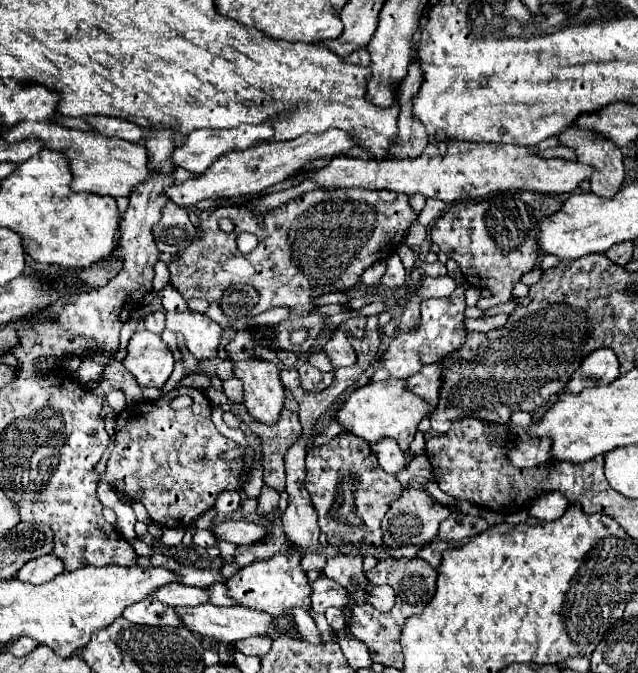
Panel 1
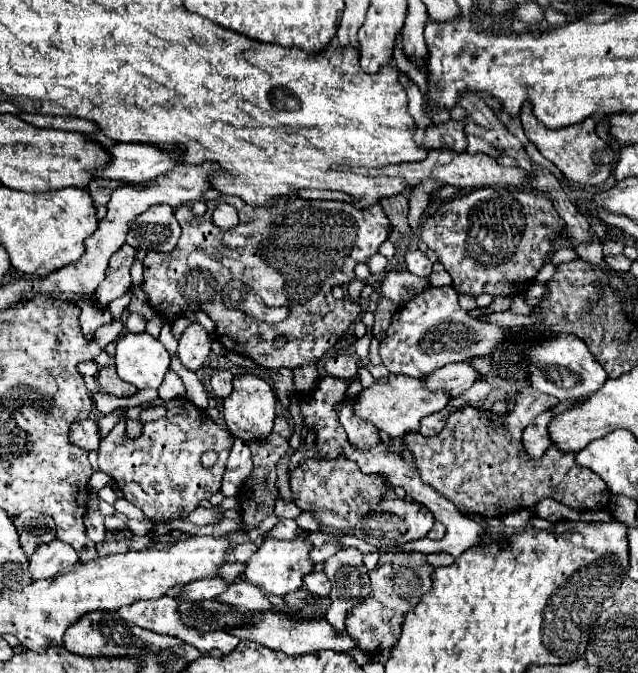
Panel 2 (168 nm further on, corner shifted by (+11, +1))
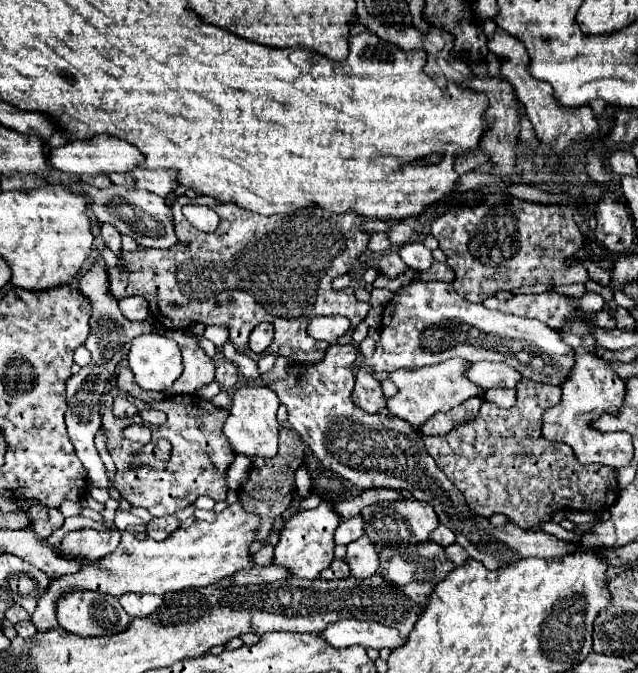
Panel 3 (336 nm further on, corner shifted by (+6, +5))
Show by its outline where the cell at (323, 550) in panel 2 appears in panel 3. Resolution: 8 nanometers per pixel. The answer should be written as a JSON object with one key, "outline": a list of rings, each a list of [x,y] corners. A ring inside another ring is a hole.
{"outline":[[[352,517],[350,521],[340,523],[340,527],[338,527],[336,533],[334,533],[334,543],[336,543],[336,545],[348,545],[348,543],[356,541],[356,539],[362,537],[362,535],[364,535],[362,519],[360,519],[360,517]]]}

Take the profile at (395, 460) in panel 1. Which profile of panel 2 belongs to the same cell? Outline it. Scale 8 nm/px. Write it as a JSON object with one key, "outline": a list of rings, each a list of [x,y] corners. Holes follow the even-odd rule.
{"outline":[[[351,395],[349,401],[343,405],[343,409],[339,411],[339,423],[343,425],[353,447],[369,449],[379,443],[379,431],[375,425],[369,425],[369,421],[361,421],[361,417],[353,413],[355,403],[357,403],[357,395]]]}

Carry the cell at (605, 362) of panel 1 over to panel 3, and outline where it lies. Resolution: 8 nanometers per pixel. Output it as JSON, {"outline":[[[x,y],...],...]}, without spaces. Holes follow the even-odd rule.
{"outline":[[[412,283],[400,289],[386,305],[382,315],[382,333],[376,343],[376,353],[366,365],[372,371],[418,369],[458,357],[466,363],[496,361],[516,369],[522,377],[562,385],[574,369],[574,347],[562,341],[562,335],[542,321],[488,311],[484,305],[466,301],[454,291],[452,283]]]}

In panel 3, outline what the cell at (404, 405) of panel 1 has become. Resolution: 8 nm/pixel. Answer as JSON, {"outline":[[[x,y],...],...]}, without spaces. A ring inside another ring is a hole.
{"outline":[[[446,361],[442,365],[430,365],[430,369],[392,371],[390,379],[398,387],[398,393],[386,401],[390,415],[408,421],[414,429],[420,429],[430,415],[438,411],[450,411],[454,405],[460,405],[474,395],[484,395],[482,389],[476,389],[476,385],[464,377],[466,367],[468,365],[462,365],[462,361]]]}

